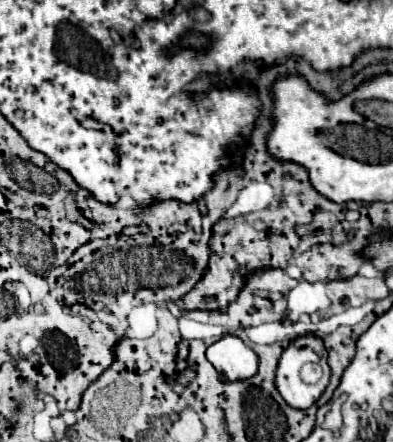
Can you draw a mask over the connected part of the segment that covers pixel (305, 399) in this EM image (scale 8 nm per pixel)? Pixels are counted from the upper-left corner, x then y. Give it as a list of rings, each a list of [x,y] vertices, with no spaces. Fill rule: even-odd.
[[[290,343],[288,349],[282,353],[276,371],[276,389],[284,397],[284,401],[294,409],[308,409],[318,401],[330,381],[330,367],[326,357],[320,357],[312,347]],[[304,363],[318,363],[322,367],[322,377],[318,383],[308,385],[300,377],[300,367]]]

